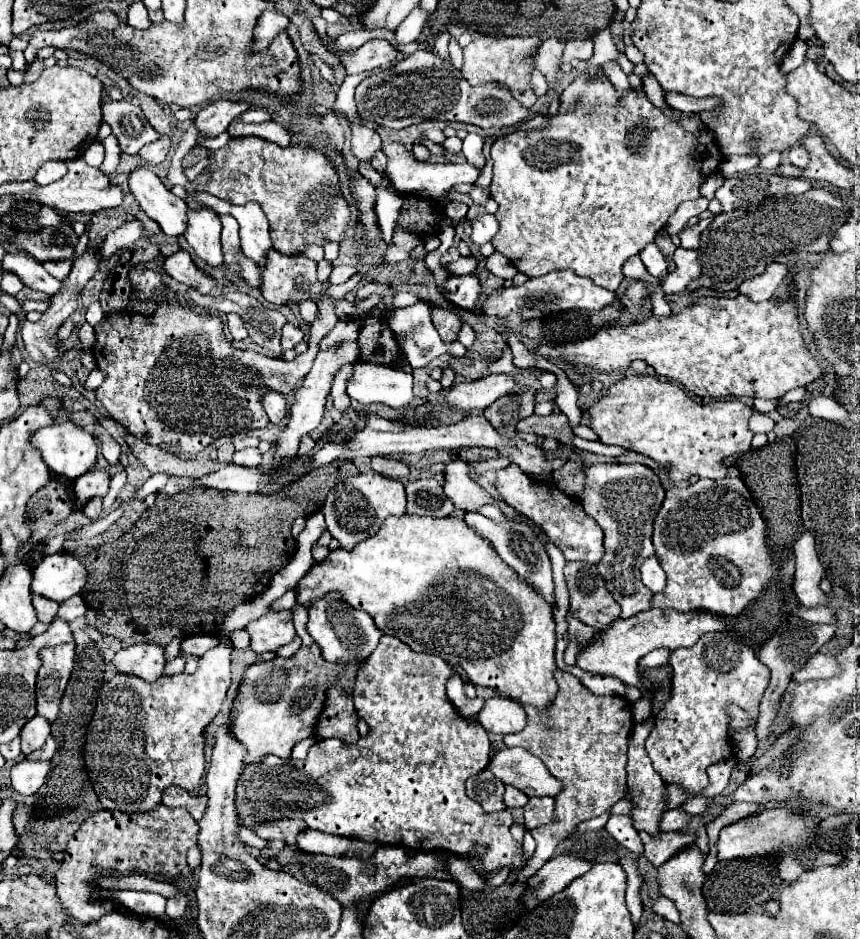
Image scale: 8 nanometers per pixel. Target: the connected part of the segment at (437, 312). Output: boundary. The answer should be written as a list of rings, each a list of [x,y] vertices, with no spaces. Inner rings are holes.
[[[418,298],[418,300],[426,302],[426,304],[430,306],[430,310],[432,310],[432,322],[434,322],[434,326],[438,328],[442,342],[452,344],[452,342],[456,340],[458,332],[460,332],[460,320],[456,318],[456,314],[452,314],[450,310],[442,308],[442,306],[432,304],[430,300],[424,300],[424,298]]]

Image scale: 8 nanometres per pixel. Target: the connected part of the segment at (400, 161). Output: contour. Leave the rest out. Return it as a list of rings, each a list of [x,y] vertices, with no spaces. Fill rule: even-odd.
[[[388,142],[382,152],[388,158],[384,174],[390,178],[390,182],[396,186],[400,192],[416,192],[416,190],[426,190],[430,198],[440,198],[444,192],[452,190],[458,184],[474,184],[480,172],[472,164],[432,164],[432,162],[420,162],[416,160],[412,146],[400,144],[400,142]]]

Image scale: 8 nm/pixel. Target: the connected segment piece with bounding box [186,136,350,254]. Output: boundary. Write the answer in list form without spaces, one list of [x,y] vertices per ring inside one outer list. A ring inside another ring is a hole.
[[[246,136],[246,138],[232,138],[224,148],[214,150],[210,154],[214,156],[214,162],[210,164],[210,170],[212,170],[210,182],[206,186],[194,186],[188,182],[186,190],[190,194],[204,190],[204,192],[210,192],[232,204],[258,202],[268,216],[272,242],[280,254],[300,252],[304,244],[320,244],[322,246],[324,240],[340,242],[344,238],[346,224],[350,220],[350,208],[340,194],[340,182],[338,182],[336,172],[332,170],[330,162],[320,152],[300,148],[300,146],[280,148],[278,144],[272,144],[268,140],[262,140],[256,136]]]

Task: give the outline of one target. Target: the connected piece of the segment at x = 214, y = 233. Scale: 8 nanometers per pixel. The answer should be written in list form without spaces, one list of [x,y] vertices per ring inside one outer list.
[[[208,206],[198,208],[198,210],[188,208],[184,238],[196,250],[196,254],[202,260],[206,260],[210,266],[222,264],[220,230],[222,230],[220,218],[212,208],[208,208]]]

